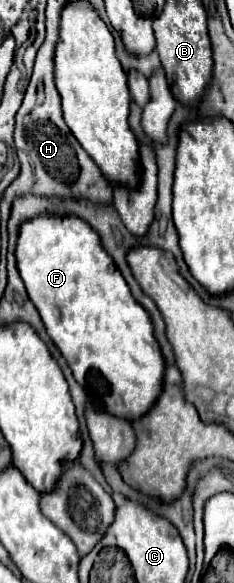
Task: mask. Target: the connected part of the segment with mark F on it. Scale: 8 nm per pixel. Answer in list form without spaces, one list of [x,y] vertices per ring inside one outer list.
[[[40,214],[22,222],[16,242],[16,266],[30,300],[42,316],[48,336],[66,358],[76,382],[86,388],[88,400],[116,416],[128,420],[140,418],[160,394],[164,358],[158,342],[154,340],[148,312],[132,298],[126,280],[102,248],[100,236],[92,230],[92,226],[76,216],[56,214]]]

